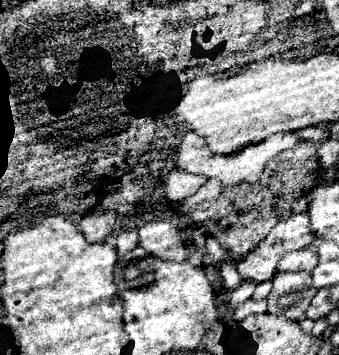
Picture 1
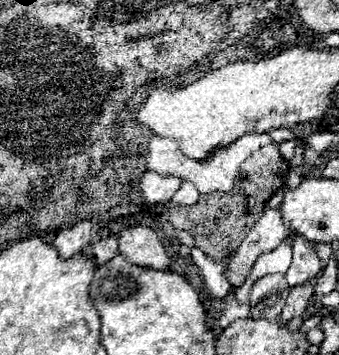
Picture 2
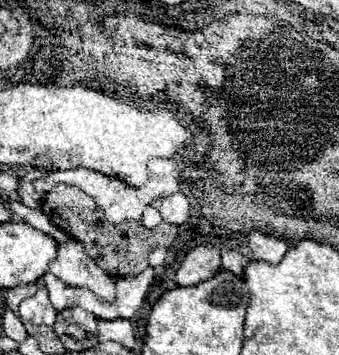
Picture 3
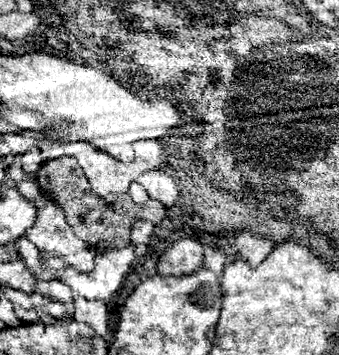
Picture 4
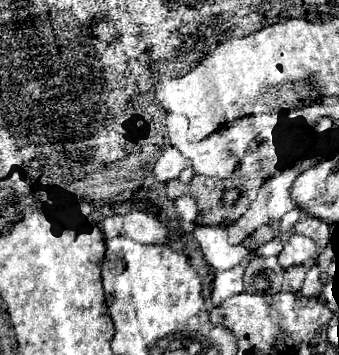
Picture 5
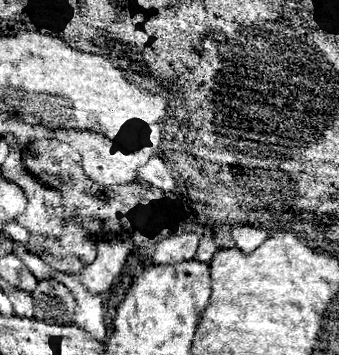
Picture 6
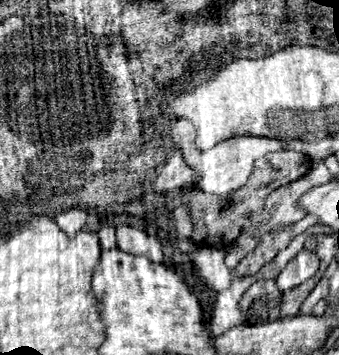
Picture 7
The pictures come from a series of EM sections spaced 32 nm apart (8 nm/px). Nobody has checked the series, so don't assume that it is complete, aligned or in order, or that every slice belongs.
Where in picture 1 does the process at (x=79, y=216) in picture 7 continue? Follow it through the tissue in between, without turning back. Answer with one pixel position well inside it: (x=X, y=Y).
(x=95, y=228)

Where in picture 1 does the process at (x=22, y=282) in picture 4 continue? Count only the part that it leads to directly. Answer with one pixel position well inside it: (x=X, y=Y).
(x=333, y=260)

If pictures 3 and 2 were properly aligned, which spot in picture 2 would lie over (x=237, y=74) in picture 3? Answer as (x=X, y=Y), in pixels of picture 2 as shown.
(x=82, y=60)

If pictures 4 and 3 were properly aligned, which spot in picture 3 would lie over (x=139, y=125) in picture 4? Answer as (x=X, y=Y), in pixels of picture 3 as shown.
(x=147, y=141)

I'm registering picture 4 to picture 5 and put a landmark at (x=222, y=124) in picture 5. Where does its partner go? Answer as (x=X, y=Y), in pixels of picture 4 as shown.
(x=101, y=148)

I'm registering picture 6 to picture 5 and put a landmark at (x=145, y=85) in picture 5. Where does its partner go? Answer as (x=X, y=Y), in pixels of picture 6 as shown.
(x=179, y=98)

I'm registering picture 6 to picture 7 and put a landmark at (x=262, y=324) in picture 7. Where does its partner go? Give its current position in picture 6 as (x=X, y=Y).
(x=49, y=324)

